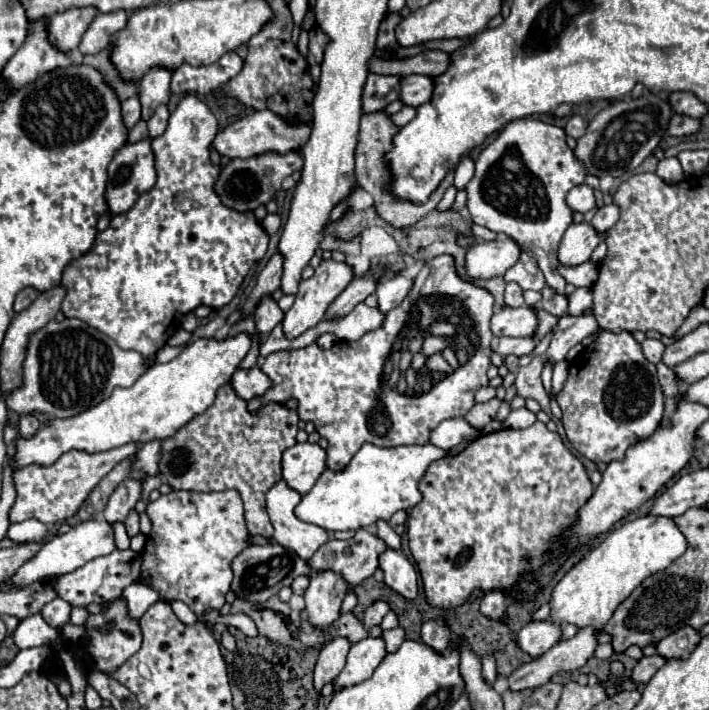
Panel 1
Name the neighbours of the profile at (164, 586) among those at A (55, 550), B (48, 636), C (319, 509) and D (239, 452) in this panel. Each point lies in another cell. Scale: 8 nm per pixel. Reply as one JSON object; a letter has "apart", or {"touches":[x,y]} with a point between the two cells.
{"A":"apart","B":"apart","C":"apart","D":{"touches":[223,490]}}

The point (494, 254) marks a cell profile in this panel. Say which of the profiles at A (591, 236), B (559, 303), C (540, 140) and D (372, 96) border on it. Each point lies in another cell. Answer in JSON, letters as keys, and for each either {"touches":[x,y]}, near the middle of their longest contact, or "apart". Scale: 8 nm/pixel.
{"A":"apart","B":"apart","C":{"touches":[514,240]},"D":"apart"}

